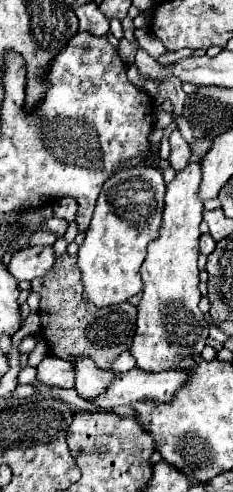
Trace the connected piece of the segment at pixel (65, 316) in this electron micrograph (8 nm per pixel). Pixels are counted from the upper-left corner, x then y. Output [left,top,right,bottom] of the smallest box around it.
[32,255,136,369]

